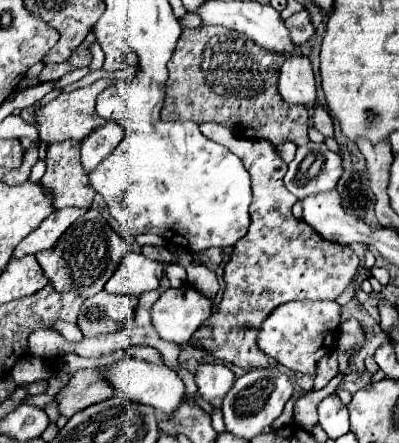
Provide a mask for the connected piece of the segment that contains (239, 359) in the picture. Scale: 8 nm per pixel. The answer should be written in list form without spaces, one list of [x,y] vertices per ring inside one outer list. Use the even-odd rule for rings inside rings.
[[[202,123],[200,131],[242,159],[252,177],[254,199],[250,205],[250,229],[234,245],[232,259],[224,267],[226,289],[222,301],[190,343],[206,349],[216,359],[244,369],[274,367],[278,363],[256,345],[262,321],[286,301],[336,299],[356,279],[358,257],[348,245],[322,239],[306,221],[292,215],[292,205],[298,199],[282,183],[286,163],[276,155],[272,143],[266,139],[238,139],[218,123]]]

